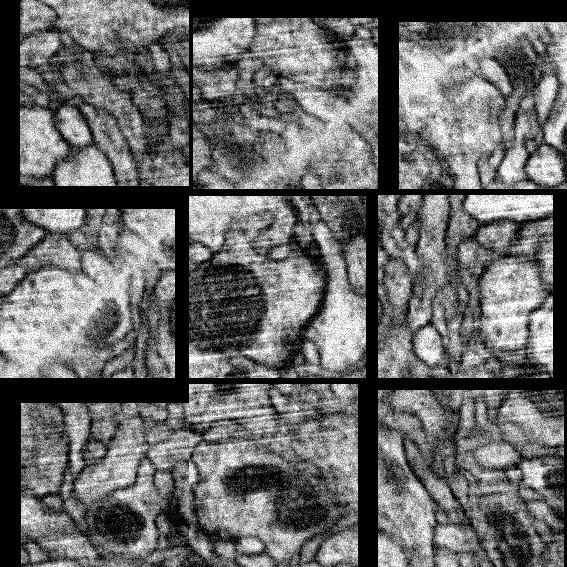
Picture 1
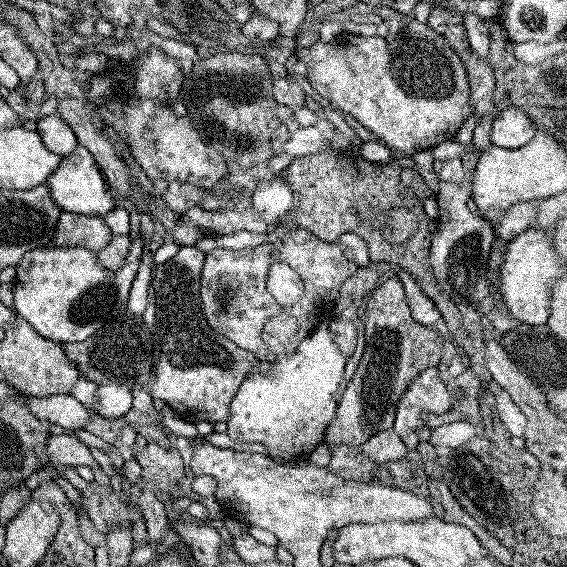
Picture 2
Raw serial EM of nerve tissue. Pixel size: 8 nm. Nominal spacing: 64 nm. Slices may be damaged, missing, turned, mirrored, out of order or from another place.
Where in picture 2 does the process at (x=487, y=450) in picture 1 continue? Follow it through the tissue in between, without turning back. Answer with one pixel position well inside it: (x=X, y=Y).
(x=453, y=435)

